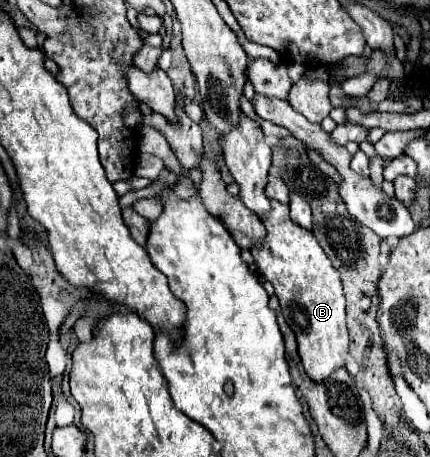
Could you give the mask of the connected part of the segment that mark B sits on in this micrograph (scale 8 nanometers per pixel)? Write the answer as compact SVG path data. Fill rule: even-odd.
M276 200L270 202L272 210L268 210L268 218L262 218L268 234L260 246L252 246L252 256L260 274L276 290L282 314L296 334L298 354L306 374L314 382L322 382L336 368L344 366L342 354L348 352L346 300L342 294L340 274L332 268L314 234L290 220L288 204Z

